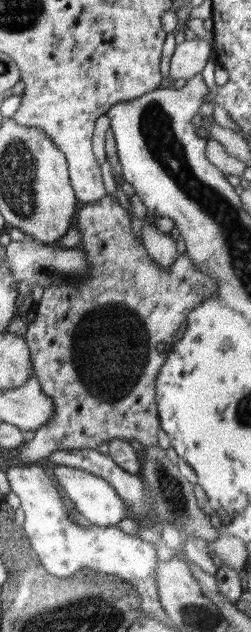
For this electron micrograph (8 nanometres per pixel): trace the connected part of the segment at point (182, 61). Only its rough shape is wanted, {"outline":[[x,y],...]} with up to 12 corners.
{"outline":[[200,38],[176,45],[169,77],[190,79],[208,63],[211,46]]}

